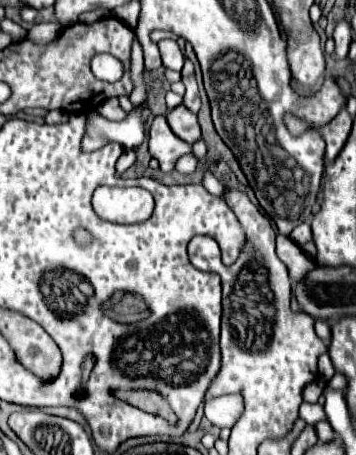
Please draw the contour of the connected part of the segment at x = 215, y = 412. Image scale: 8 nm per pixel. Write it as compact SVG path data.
M239 394L205 400L205 418L219 428L232 428L242 413L243 398Z

